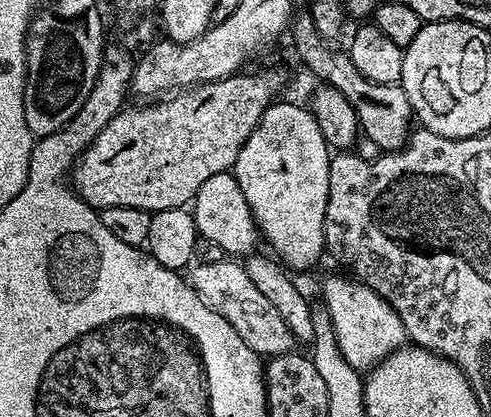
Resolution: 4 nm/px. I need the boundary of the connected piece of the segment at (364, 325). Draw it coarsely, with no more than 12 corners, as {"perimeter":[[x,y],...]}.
{"perimeter":[[361,281],[322,301],[344,359],[369,371],[407,344],[400,315]]}

